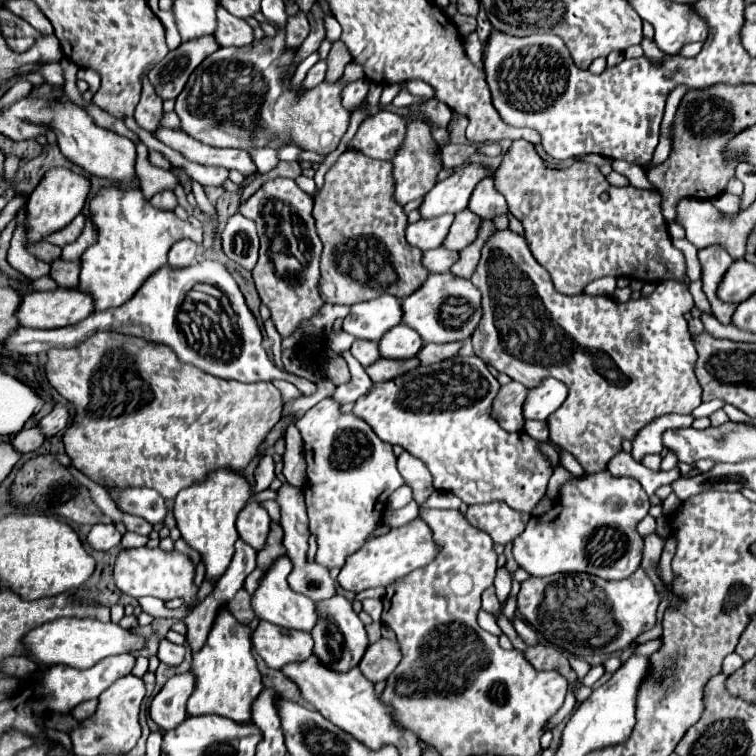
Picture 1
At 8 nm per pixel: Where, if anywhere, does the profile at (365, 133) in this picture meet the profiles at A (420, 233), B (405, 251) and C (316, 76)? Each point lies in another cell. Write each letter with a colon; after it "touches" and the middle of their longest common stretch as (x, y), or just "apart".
A: apart
B: touches (369, 156)
C: apart

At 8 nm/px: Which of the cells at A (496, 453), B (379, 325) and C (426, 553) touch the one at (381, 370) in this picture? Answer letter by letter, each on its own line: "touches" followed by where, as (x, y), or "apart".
A: touches (397, 375)
B: apart
C: apart

